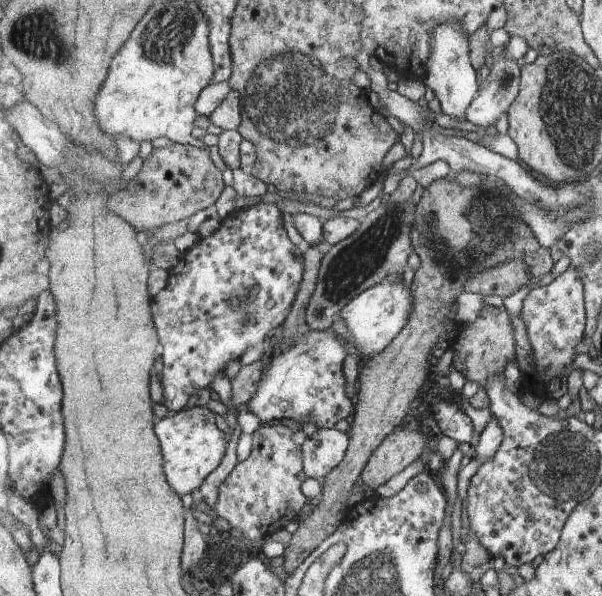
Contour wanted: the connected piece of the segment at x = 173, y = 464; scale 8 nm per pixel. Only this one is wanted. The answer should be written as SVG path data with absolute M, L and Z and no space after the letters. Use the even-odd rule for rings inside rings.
M196 406L182 410L158 422L155 431L161 441L165 459L165 474L170 485L182 496L198 489L206 477L220 467L226 457L228 436L216 423L216 414L208 407Z

